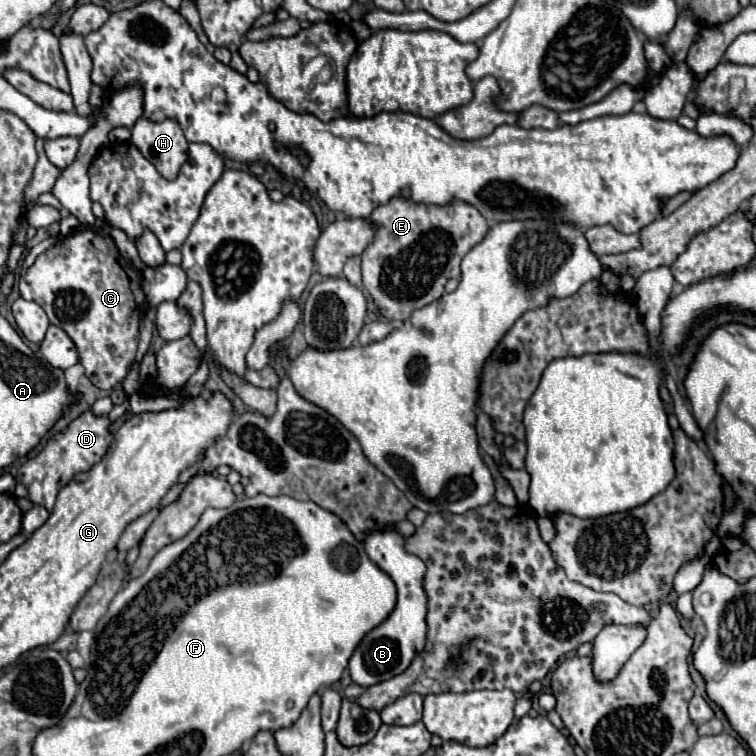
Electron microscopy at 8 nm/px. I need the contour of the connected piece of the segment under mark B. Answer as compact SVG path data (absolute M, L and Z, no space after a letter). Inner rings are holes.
M388 528L372 530L366 534L362 544L364 544L364 550L370 556L370 560L374 564L378 564L394 580L396 590L398 590L396 606L390 612L390 616L362 638L362 642L356 646L354 654L348 662L352 682L368 688L372 684L378 684L380 680L390 680L392 676L398 676L400 672L404 672L404 668L408 668L408 664L412 662L412 656L416 656L416 652L424 650L426 596L424 596L424 588L422 588L424 562L418 556L404 552L404 538L400 534L396 534Z

